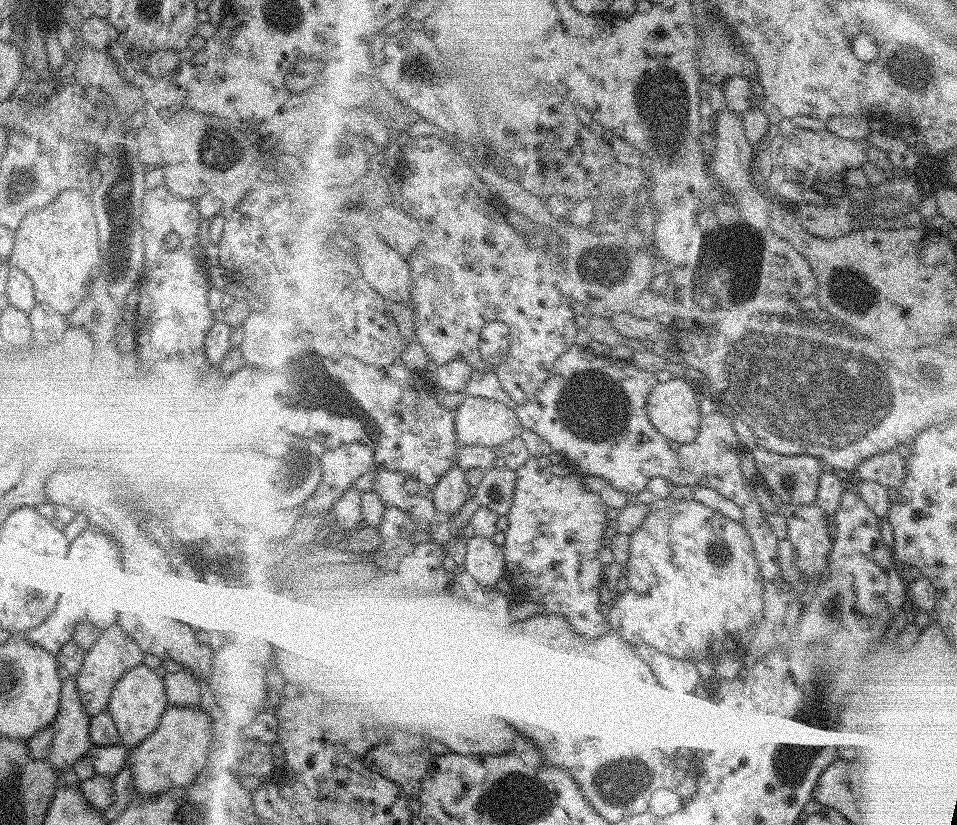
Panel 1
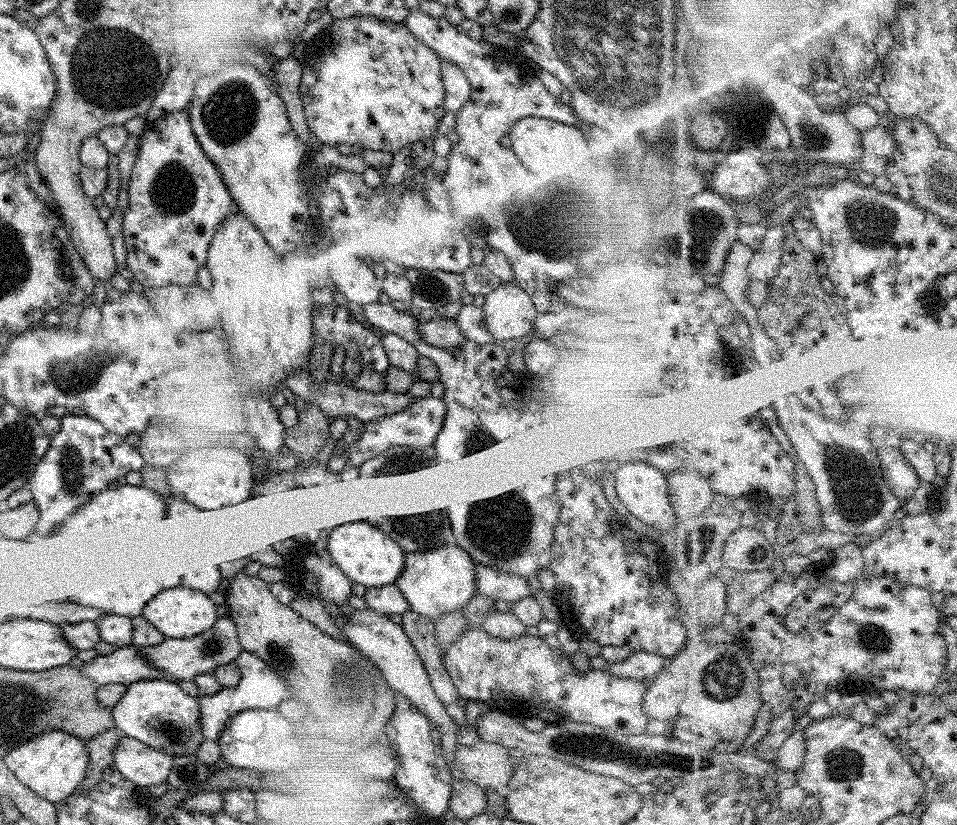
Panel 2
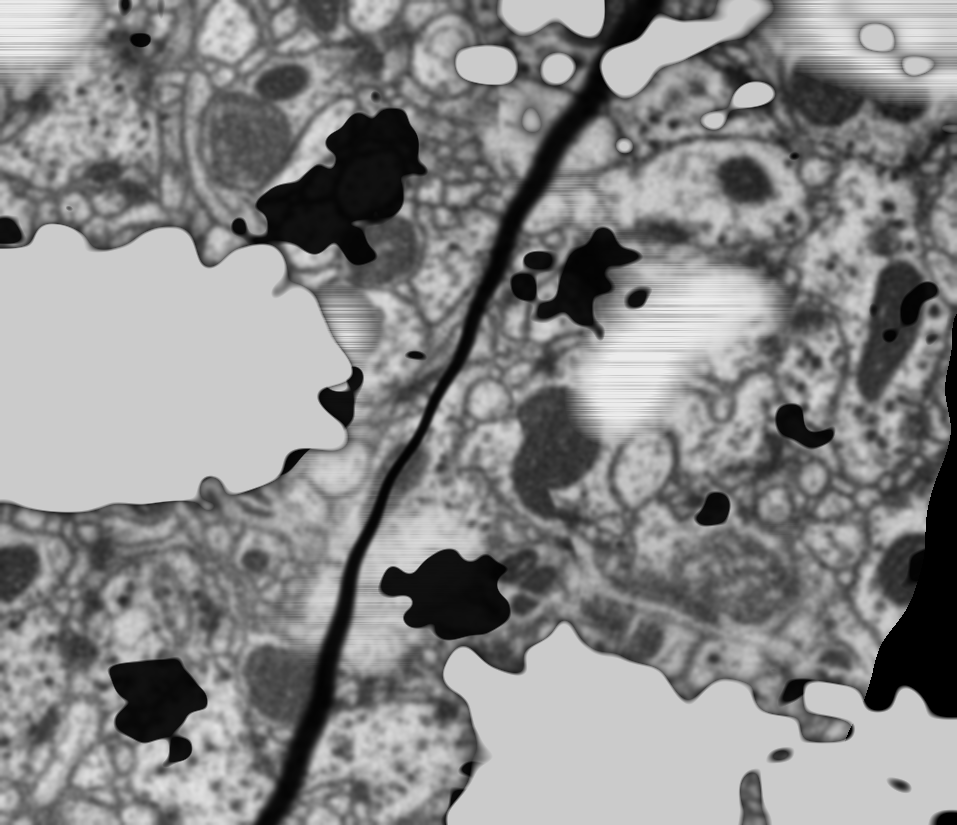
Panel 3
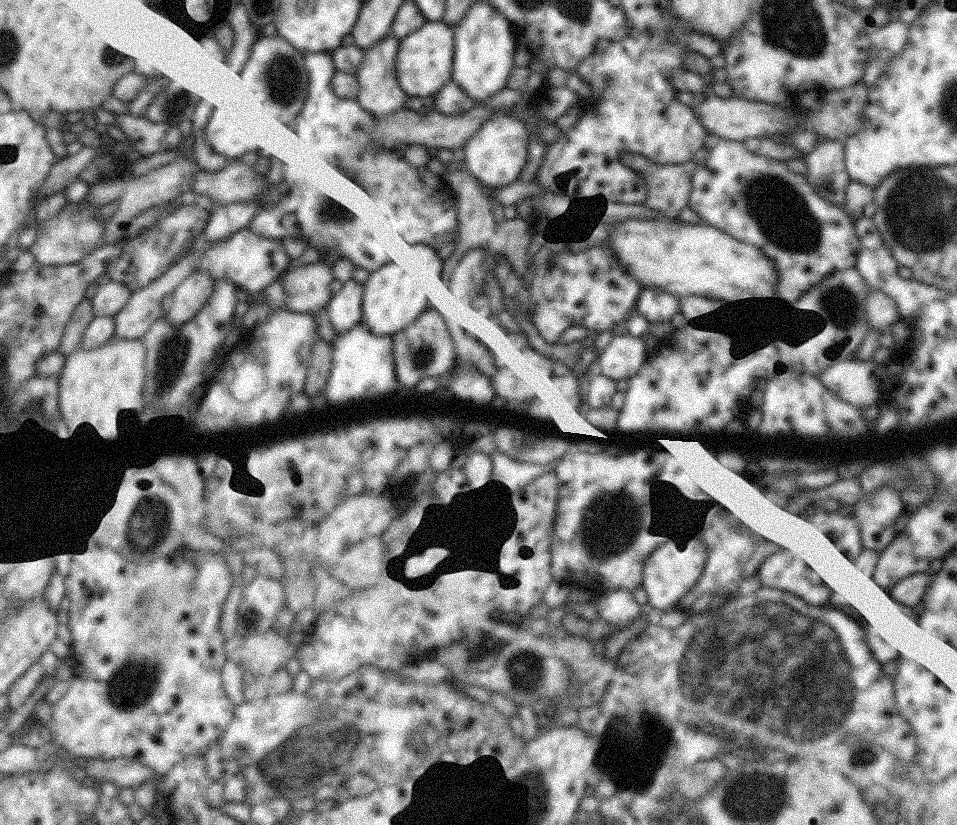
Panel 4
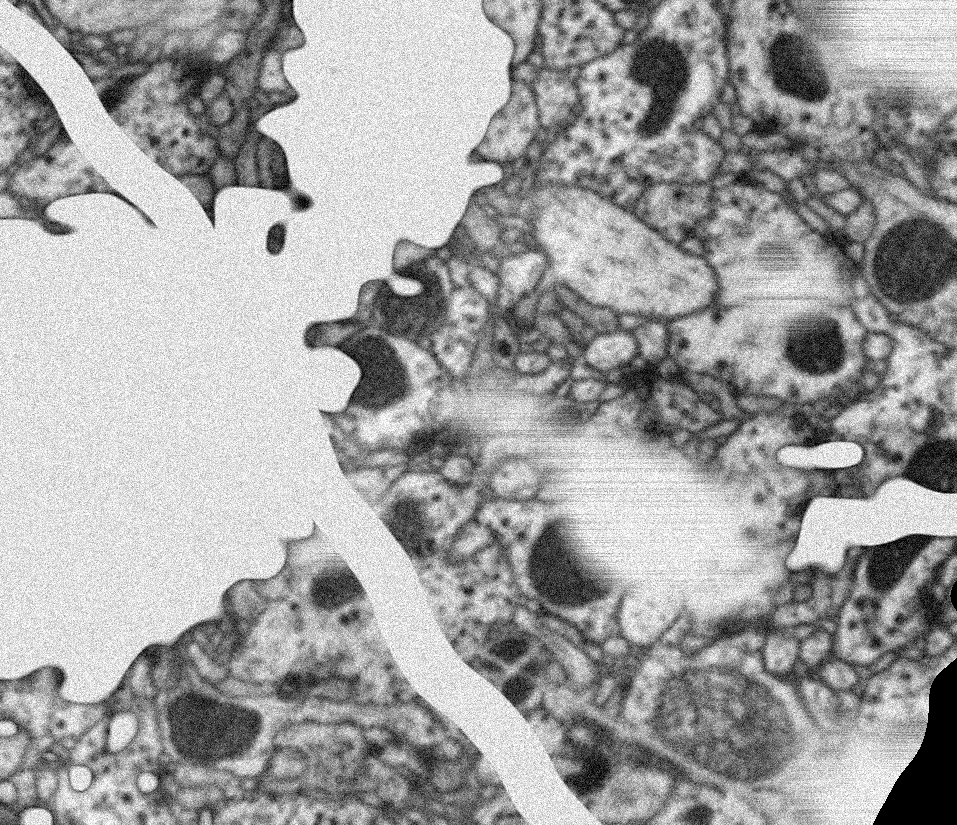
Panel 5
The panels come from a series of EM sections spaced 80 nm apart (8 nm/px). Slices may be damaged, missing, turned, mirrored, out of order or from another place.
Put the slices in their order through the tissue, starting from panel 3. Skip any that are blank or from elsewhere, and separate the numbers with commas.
3, 5, 2, 1, 4

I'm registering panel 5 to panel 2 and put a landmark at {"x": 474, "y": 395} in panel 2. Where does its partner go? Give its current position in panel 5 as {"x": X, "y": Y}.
{"x": 454, "y": 407}

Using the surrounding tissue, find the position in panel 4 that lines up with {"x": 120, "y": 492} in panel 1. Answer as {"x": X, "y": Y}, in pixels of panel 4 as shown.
{"x": 296, "y": 212}

